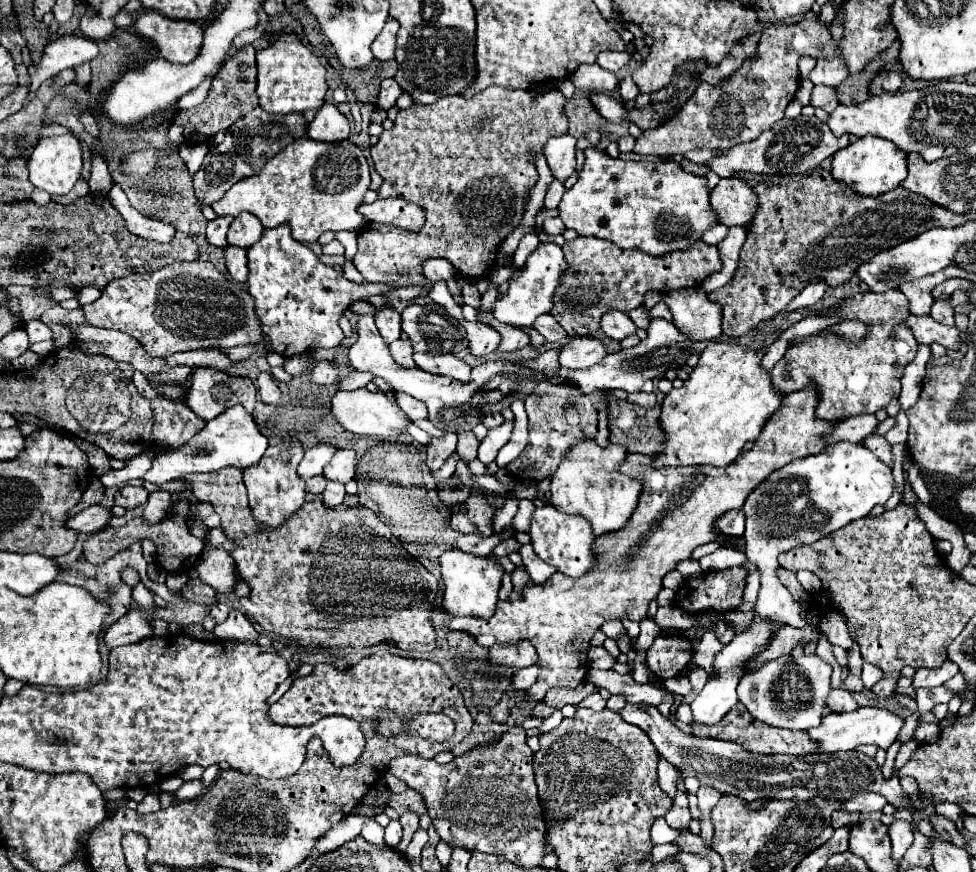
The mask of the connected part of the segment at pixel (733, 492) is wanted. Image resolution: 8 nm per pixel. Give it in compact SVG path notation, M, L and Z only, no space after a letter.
M807 384L803 390L789 394L787 400L789 400L789 404L785 404L785 408L781 408L781 412L777 412L777 416L773 416L773 420L769 420L769 424L765 424L765 428L761 430L761 436L755 440L751 452L741 454L733 464L729 464L725 468L713 468L713 466L655 468L653 456L631 454L627 458L627 462L621 466L621 472L633 474L635 478L643 480L641 498L639 498L637 508L633 510L629 522L625 524L625 528L601 534L597 538L597 544L593 544L593 548L597 548L597 556L601 556L601 564L597 568L589 570L581 578L571 578L571 576L563 576L561 572L555 572L545 584L529 582L521 592L513 590L509 600L497 602L495 614L491 618L463 616L463 618L449 620L447 626L453 628L453 630L469 632L471 636L477 638L477 642L481 646L493 646L497 642L501 642L501 644L511 642L513 644L513 642L527 638L535 646L535 650L539 654L539 664L543 666L541 676L527 690L531 700L541 700L547 694L547 690L551 690L551 688L575 688L575 686L579 686L583 682L587 670L589 670L589 666L585 664L589 640L603 622L615 620L615 618L629 618L629 620L639 622L641 618L645 618L649 604L657 598L659 590L663 588L661 582L663 582L665 574L675 570L675 566L685 578L697 578L703 572L701 564L697 560L685 560L685 558L691 558L695 548L709 544L709 542L713 542L721 536L715 522L725 512L743 508L743 504L745 504L747 496L753 492L753 488L757 488L771 472L783 468L785 464L789 464L795 458L817 454L817 452L821 452L821 448L827 448L825 438L833 432L833 428L839 422L821 420L815 414L817 404L819 404L817 386Z

